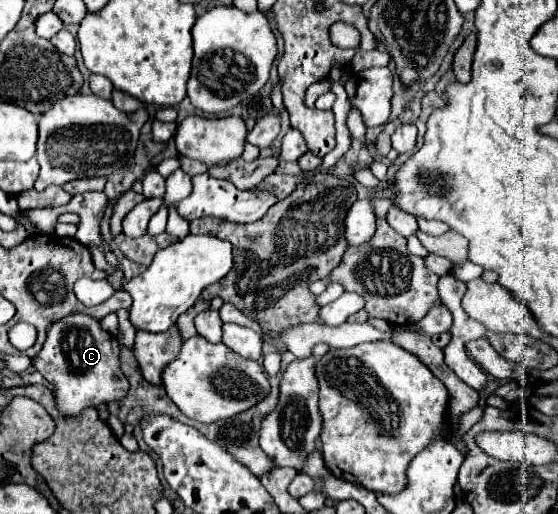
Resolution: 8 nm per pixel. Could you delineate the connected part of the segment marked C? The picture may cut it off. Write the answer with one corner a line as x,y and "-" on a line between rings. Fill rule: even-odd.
70,314
56,320
46,334
40,354
32,358
32,366
50,382
62,414
76,416
88,406
100,406
126,396
128,380
120,370
120,344
94,318
88,314

